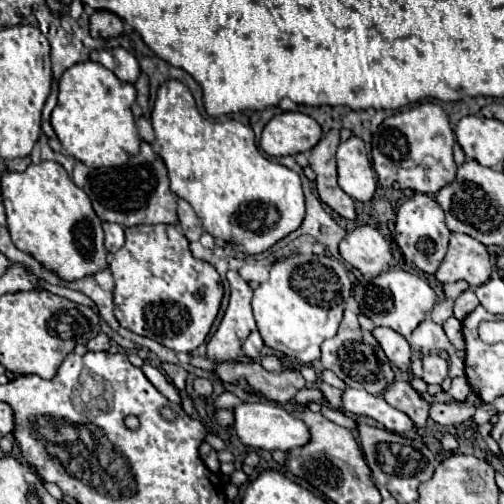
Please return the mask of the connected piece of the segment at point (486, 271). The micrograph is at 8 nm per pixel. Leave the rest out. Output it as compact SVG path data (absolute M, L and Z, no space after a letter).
M452 233L448 253L434 273L440 283L454 283L464 279L468 285L478 287L490 279L492 259L482 243L470 235Z

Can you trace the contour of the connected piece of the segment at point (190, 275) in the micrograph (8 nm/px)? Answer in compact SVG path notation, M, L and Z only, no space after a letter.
M176 225L128 227L126 243L114 253L110 271L116 281L114 315L122 327L182 353L206 341L224 295L222 279L210 263L192 255L188 239Z

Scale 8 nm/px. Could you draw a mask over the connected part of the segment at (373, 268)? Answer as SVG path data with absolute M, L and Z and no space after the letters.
M360 225L348 233L340 243L340 255L364 275L380 275L392 259L388 241L370 225Z

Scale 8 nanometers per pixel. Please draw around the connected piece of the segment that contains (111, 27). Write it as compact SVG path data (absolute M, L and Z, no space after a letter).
M94 11L90 17L90 33L92 37L102 37L102 39L110 39L110 37L118 37L124 33L124 25L120 21L120 17L116 17L110 11Z

